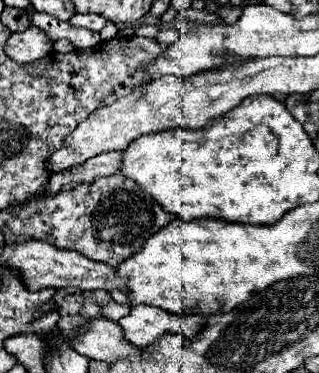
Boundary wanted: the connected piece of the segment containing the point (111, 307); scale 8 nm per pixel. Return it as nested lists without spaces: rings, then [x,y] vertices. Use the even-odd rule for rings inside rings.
[[[111,300],[103,309],[101,309],[101,314],[102,316],[117,322],[122,317],[128,315],[130,309],[131,308],[128,305],[121,305]]]

